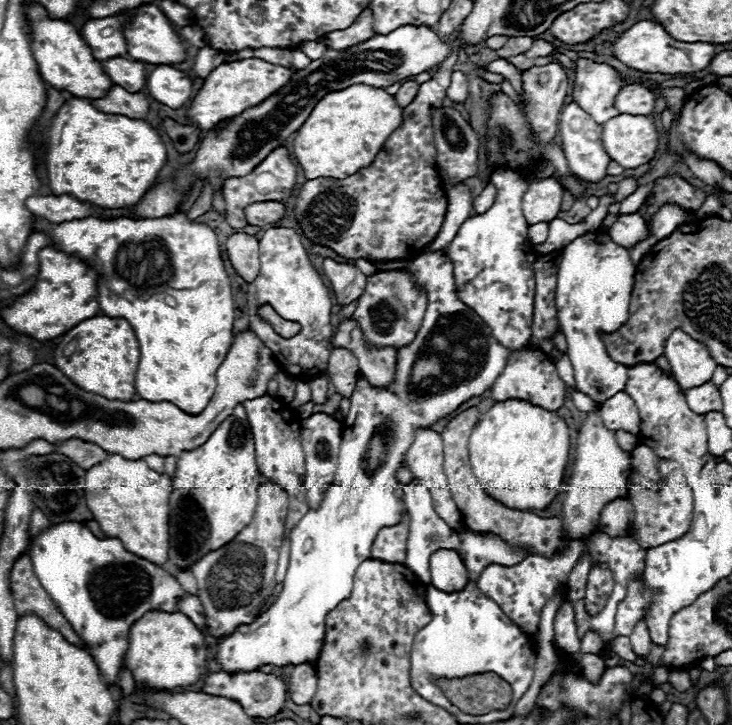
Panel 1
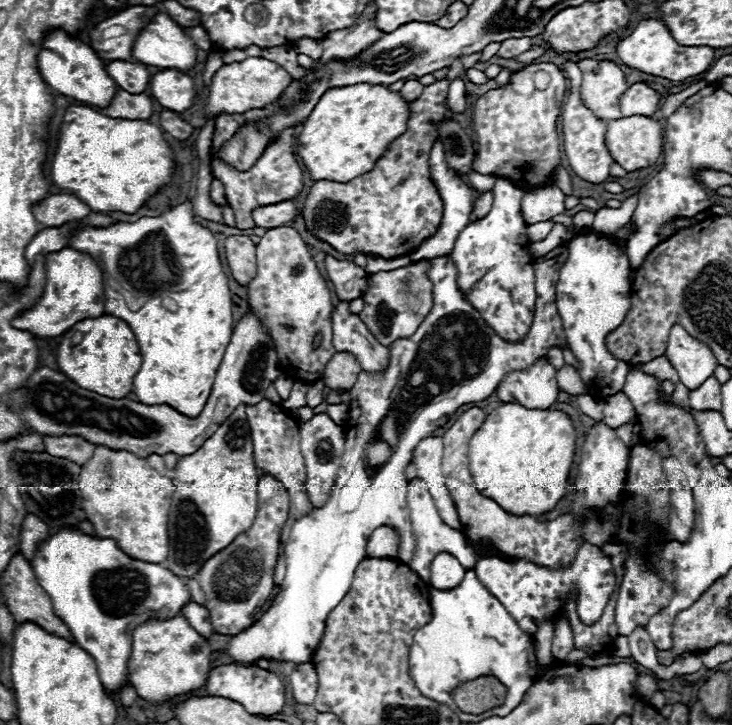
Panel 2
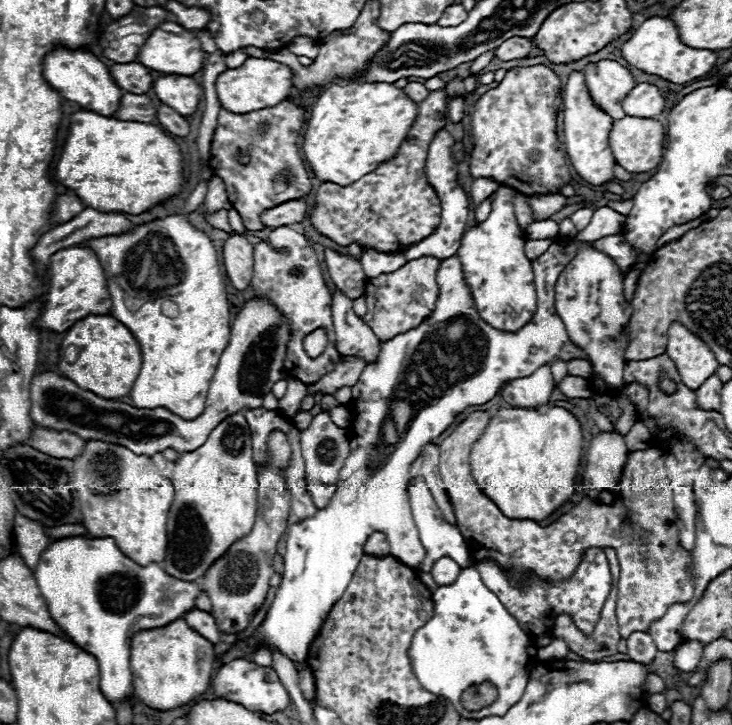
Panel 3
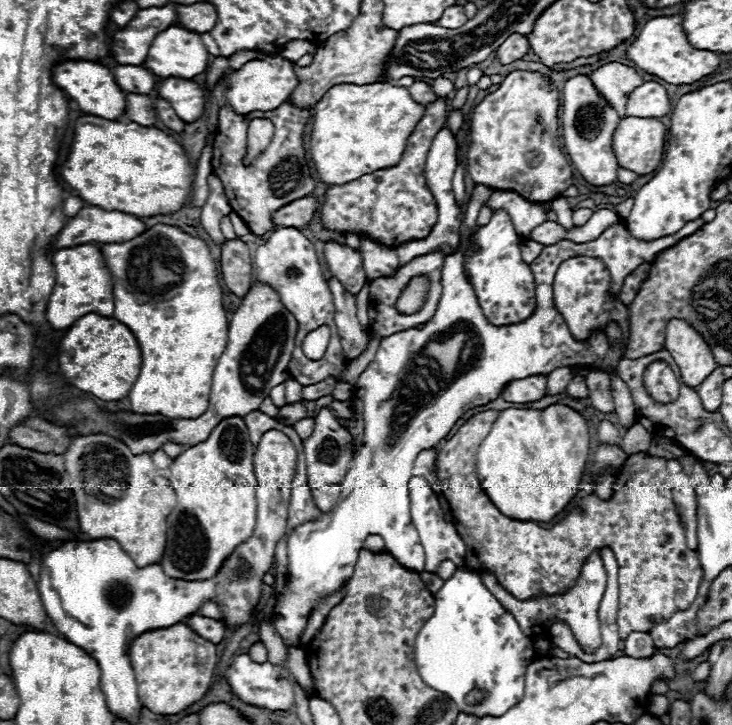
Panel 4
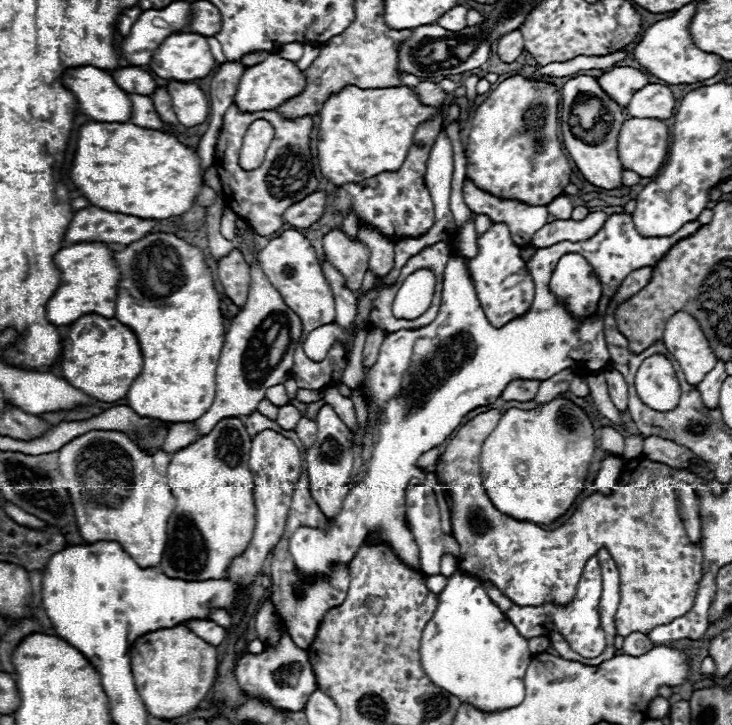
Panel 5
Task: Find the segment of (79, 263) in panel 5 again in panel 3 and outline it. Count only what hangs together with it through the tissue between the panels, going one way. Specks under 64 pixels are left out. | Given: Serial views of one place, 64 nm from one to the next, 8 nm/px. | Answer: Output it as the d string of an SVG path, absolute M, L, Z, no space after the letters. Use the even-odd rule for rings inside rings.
M72 246L72 248L58 250L50 258L50 290L46 294L46 304L38 318L38 326L52 332L64 332L80 318L88 314L104 316L110 312L110 308L112 308L112 300L108 294L106 276L94 250Z

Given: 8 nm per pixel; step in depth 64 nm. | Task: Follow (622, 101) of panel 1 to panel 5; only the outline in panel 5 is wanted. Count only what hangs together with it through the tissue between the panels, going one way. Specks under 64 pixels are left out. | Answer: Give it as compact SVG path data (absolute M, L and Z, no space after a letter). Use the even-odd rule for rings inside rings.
M646 84L632 96L626 110L634 118L668 120L676 112L676 98L672 90L662 84Z

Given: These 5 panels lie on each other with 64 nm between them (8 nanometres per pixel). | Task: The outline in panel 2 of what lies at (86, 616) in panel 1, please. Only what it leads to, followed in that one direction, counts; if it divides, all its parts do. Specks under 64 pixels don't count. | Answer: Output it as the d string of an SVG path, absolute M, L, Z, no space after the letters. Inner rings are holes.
M62 528L54 536L50 536L36 552L32 560L32 568L38 584L50 596L54 614L70 628L74 642L96 658L98 676L106 692L116 694L124 684L128 684L128 658L132 646L132 632L146 620L166 620L180 614L180 610L192 600L188 586L182 578L166 572L160 564L140 562L124 554L112 538L92 538L82 534L80 530Z

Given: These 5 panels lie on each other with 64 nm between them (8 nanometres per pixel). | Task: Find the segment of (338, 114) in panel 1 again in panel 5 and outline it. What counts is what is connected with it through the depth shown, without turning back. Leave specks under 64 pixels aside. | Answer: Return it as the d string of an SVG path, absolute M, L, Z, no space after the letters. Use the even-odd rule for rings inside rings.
M356 86L344 88L340 94L332 96L320 112L318 158L320 158L322 174L336 186L344 186L344 184L362 182L364 178L374 178L382 172L396 172L406 160L406 154L412 146L412 134L416 132L416 128L426 120L432 120L436 114L438 114L438 108L424 106L408 86L368 88L368 90L362 90Z

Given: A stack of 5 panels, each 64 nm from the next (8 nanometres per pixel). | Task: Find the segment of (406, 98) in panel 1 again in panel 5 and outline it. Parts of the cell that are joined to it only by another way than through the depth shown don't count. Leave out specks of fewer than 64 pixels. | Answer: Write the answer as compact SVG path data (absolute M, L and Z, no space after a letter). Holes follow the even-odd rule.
M420 82L418 86L414 86L414 92L418 92L422 104L430 104L430 106L440 106L448 96L438 82Z

